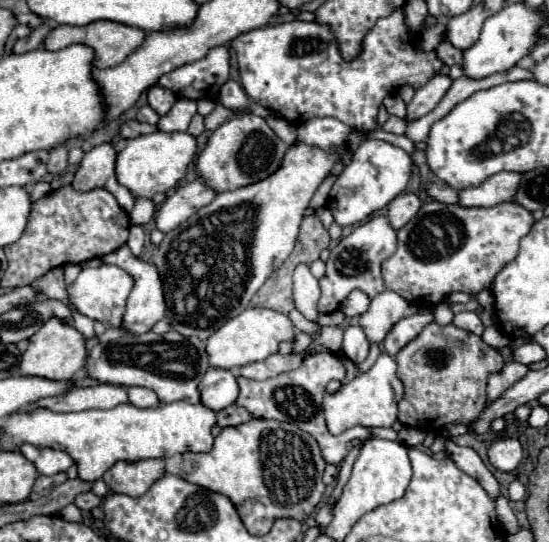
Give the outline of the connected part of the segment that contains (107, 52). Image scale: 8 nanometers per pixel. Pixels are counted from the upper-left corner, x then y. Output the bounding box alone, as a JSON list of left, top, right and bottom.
[43,21,145,69]

